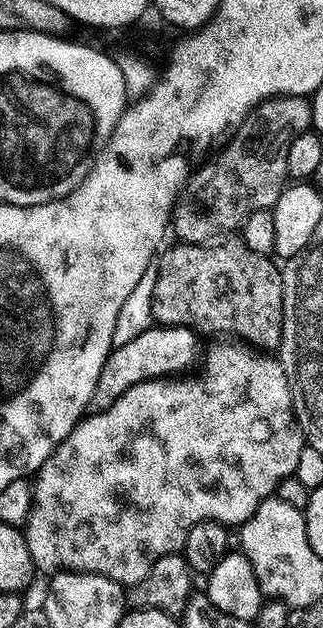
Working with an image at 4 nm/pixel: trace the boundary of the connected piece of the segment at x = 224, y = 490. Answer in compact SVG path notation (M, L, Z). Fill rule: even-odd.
M229 341L233 343L213 343L209 347L209 352L204 352L203 363L205 359L205 375L201 375L198 379L185 379L189 377L166 377L163 379L148 379L139 385L131 385L131 389L127 389L127 393L123 393L123 397L119 397L119 401L115 401L115 405L111 405L102 411L95 411L86 414L80 423L75 425L75 429L71 429L71 433L65 440L56 447L51 453L51 457L47 457L47 461L36 473L32 480L33 485L33 504L31 505L31 513L27 517L24 525L25 540L27 541L27 549L31 549L31 561L34 568L38 572L49 571L48 573L56 573L58 571L89 571L93 575L102 575L111 581L121 584L122 588L128 589L134 587L139 581L143 581L143 577L147 577L147 573L151 573L151 565L155 565L155 561L159 561L159 557L167 557L168 555L176 555L184 552L185 542L187 541L187 533L191 533L191 529L195 525L199 525L199 521L215 521L216 523L224 523L226 525L240 525L246 523L251 517L251 513L255 513L255 509L259 509L261 502L270 498L276 492L284 479L293 475L295 465L299 463L299 453L307 445L301 428L297 425L297 418L293 412L293 398L291 397L291 389L289 382L285 376L285 370L281 364L280 358L274 357L272 354L262 354L260 350L254 349L241 341Z

